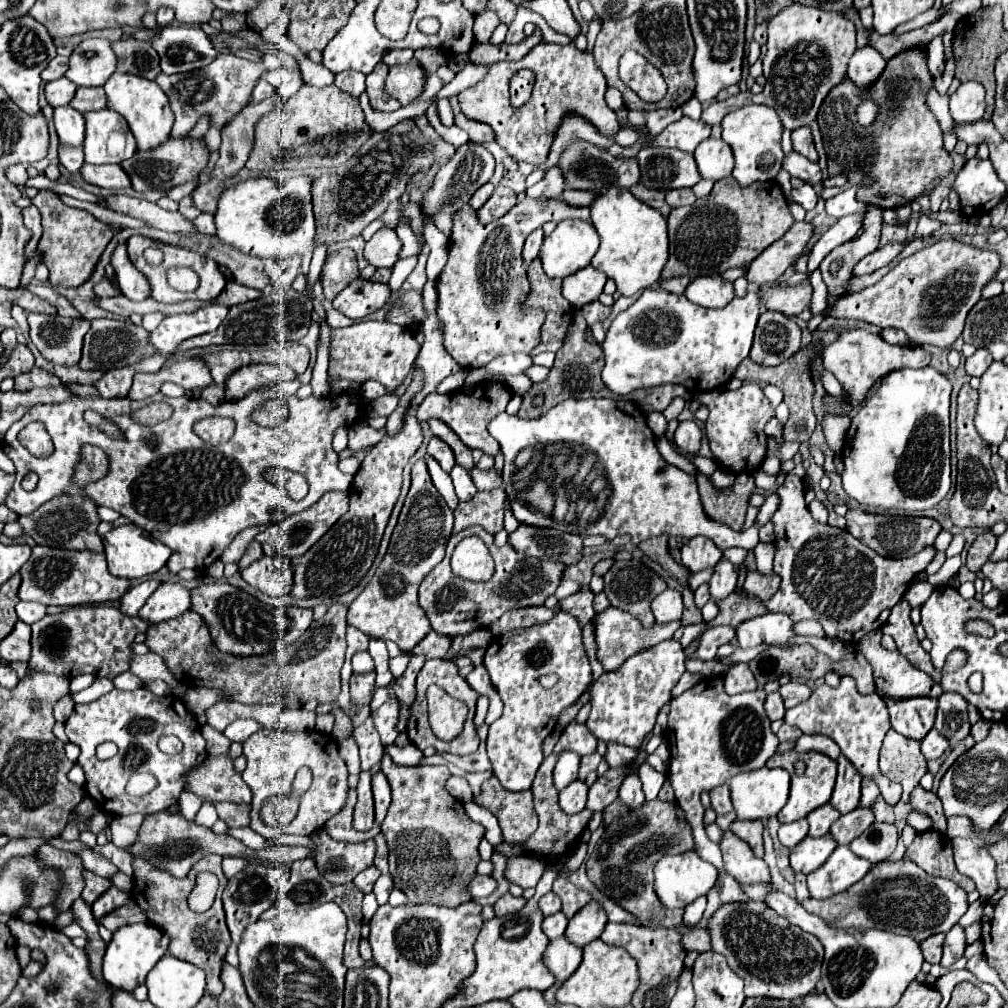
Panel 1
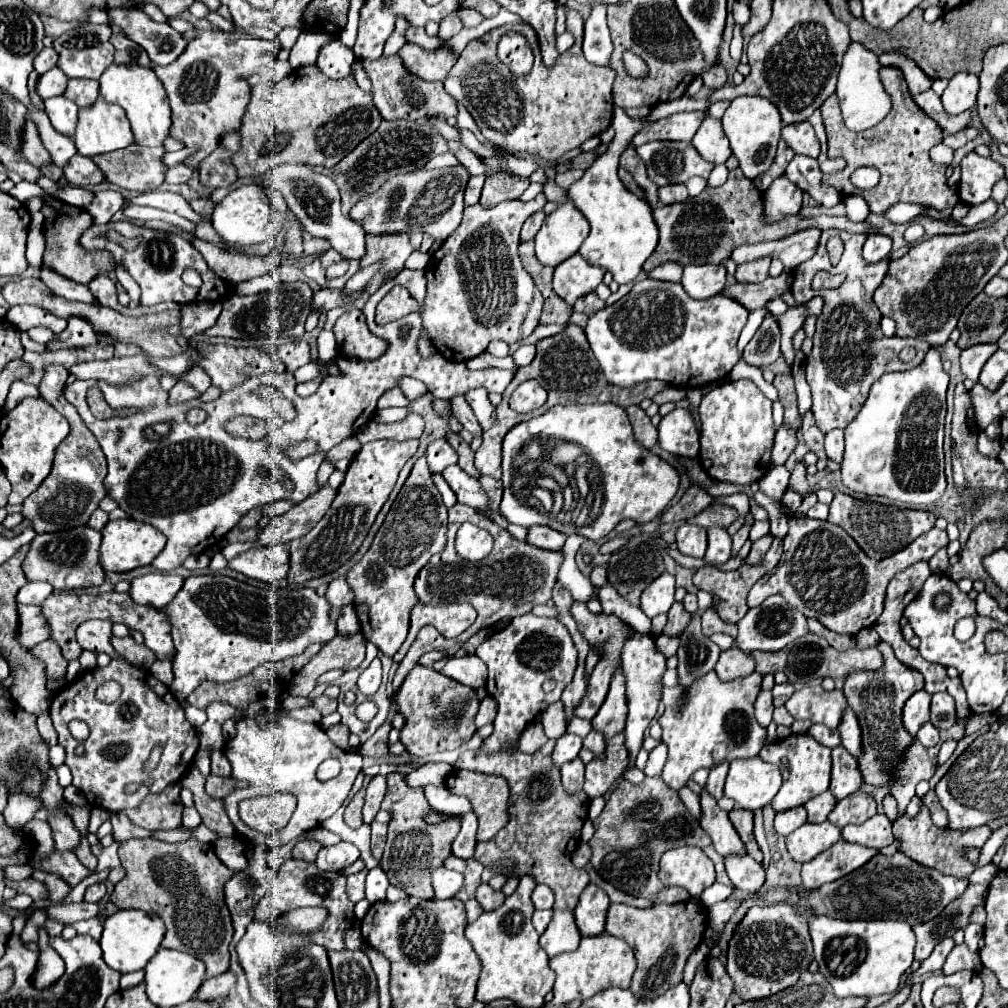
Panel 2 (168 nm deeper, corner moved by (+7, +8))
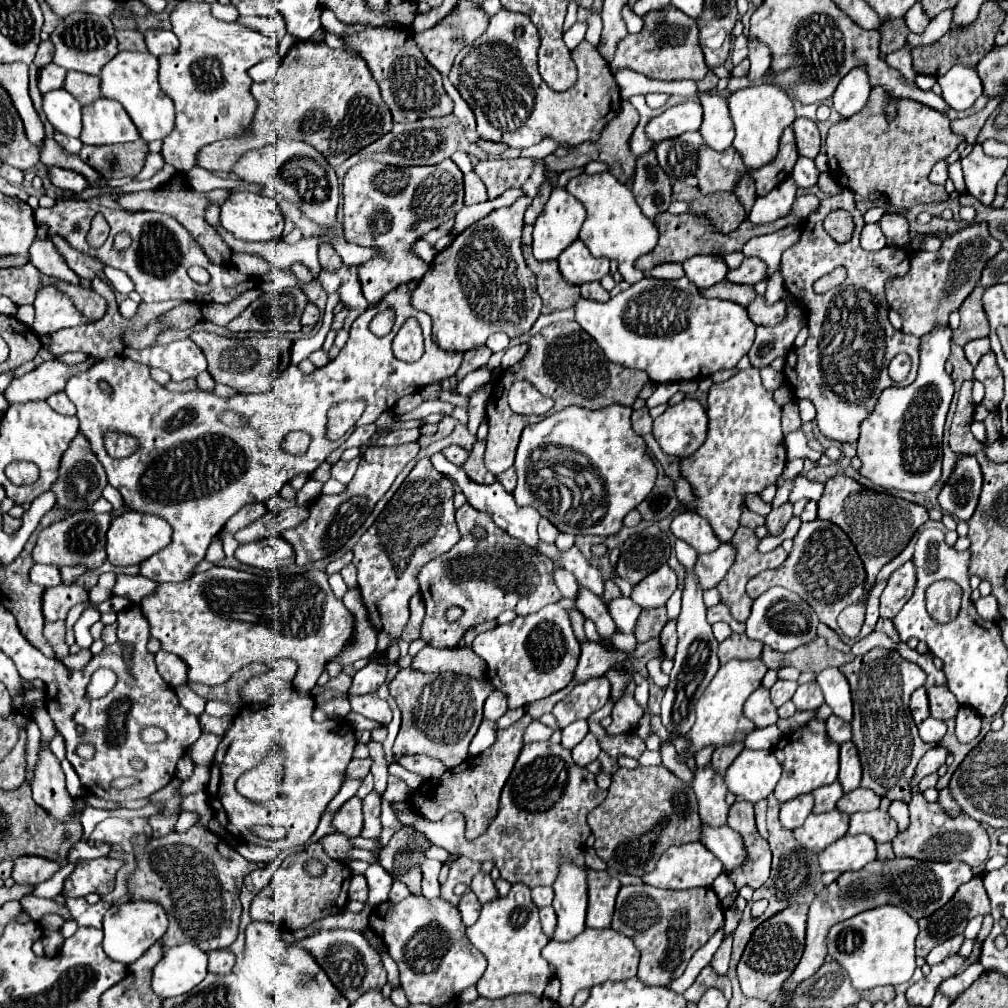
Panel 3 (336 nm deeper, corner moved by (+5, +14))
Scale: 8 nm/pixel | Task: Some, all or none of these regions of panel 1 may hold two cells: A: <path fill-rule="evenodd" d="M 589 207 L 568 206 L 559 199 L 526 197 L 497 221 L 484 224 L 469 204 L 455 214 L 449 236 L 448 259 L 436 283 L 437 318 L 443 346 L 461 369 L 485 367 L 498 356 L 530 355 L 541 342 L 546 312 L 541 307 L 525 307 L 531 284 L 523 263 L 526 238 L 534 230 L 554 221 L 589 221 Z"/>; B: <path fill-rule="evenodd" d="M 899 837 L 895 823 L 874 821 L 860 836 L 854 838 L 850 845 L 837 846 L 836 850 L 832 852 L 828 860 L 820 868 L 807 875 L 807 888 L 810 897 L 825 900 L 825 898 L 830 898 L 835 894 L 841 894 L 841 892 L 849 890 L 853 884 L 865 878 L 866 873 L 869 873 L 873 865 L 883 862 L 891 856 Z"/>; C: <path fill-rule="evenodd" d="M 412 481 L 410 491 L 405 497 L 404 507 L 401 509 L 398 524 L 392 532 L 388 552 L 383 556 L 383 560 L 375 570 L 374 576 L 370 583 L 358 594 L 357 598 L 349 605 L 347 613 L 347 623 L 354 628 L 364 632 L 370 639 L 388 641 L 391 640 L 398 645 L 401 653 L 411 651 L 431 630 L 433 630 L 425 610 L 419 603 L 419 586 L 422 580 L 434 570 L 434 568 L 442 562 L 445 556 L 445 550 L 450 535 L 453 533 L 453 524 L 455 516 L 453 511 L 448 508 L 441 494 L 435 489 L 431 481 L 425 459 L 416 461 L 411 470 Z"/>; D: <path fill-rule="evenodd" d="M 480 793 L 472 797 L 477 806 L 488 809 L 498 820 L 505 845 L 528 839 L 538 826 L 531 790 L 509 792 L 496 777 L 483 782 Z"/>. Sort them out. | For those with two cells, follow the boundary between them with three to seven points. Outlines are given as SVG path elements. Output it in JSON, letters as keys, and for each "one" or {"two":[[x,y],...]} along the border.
{"A":"one","B":{"two":[[849,845],[848,848],[851,851],[873,864]]},"C":"one","D":"one"}

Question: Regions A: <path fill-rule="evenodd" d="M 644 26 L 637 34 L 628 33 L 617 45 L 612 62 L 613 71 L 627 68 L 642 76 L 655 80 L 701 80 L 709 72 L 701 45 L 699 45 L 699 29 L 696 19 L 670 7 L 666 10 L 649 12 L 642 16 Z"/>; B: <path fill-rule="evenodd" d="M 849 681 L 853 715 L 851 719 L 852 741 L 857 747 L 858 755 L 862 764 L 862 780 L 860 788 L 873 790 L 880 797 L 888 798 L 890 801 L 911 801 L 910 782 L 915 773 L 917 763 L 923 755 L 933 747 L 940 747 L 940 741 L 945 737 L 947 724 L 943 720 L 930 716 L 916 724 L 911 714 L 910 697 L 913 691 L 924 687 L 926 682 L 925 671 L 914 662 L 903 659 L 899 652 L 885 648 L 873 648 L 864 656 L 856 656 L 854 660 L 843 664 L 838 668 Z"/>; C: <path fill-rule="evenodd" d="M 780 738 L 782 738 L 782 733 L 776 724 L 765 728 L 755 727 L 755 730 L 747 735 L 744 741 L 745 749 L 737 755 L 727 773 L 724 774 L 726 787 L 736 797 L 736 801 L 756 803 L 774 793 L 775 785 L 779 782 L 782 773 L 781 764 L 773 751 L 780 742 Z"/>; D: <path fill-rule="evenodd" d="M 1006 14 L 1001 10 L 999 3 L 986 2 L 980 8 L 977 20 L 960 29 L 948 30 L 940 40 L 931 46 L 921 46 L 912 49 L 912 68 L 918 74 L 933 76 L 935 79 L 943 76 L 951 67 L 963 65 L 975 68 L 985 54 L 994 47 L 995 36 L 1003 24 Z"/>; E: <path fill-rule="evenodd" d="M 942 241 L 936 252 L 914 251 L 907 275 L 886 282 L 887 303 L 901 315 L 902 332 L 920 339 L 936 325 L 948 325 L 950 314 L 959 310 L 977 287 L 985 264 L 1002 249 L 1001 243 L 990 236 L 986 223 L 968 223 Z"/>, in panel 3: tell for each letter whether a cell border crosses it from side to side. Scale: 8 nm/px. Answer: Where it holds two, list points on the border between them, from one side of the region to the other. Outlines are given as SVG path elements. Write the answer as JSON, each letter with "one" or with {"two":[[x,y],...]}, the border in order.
{"A":"one","B":{"two":[[918,725],[917,733],[925,742],[939,743]]},"C":{"two":[[745,747],[770,748],[772,750]]},"D":"one","E":"one"}

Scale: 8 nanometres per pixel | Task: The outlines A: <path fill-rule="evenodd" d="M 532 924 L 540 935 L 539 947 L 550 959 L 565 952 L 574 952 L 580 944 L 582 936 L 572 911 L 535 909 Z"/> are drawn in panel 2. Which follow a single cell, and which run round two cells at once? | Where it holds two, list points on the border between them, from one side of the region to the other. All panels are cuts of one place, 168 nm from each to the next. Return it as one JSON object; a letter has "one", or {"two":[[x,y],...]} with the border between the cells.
{"A":{"two":[[555,910],[550,921],[539,934]]}}

